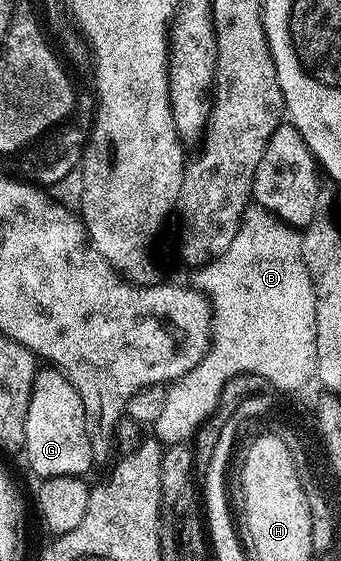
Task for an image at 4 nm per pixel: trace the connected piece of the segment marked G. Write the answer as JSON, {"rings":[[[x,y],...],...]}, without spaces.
{"rings":[[[50,366],[36,371],[31,387],[31,401],[25,418],[25,442],[23,452],[27,464],[39,475],[81,476],[93,468],[89,434],[85,430],[85,410],[81,406],[81,394],[63,377],[63,373]]]}

